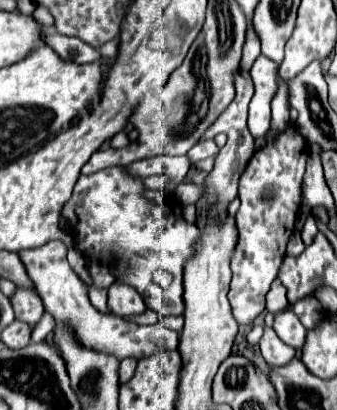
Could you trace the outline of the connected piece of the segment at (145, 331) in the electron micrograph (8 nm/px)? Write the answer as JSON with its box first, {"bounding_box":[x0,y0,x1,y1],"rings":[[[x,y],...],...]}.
{"bounding_box":[19,241,179,359],"rings":[[[49,241],[33,251],[21,251],[19,257],[27,267],[27,273],[35,283],[39,297],[43,299],[45,311],[51,313],[55,321],[67,323],[85,347],[113,353],[119,359],[125,357],[141,359],[145,355],[153,355],[153,351],[159,349],[177,349],[179,335],[163,325],[137,325],[117,315],[99,313],[87,299],[85,283],[75,275],[75,271],[67,263],[67,247],[63,241]]]}

